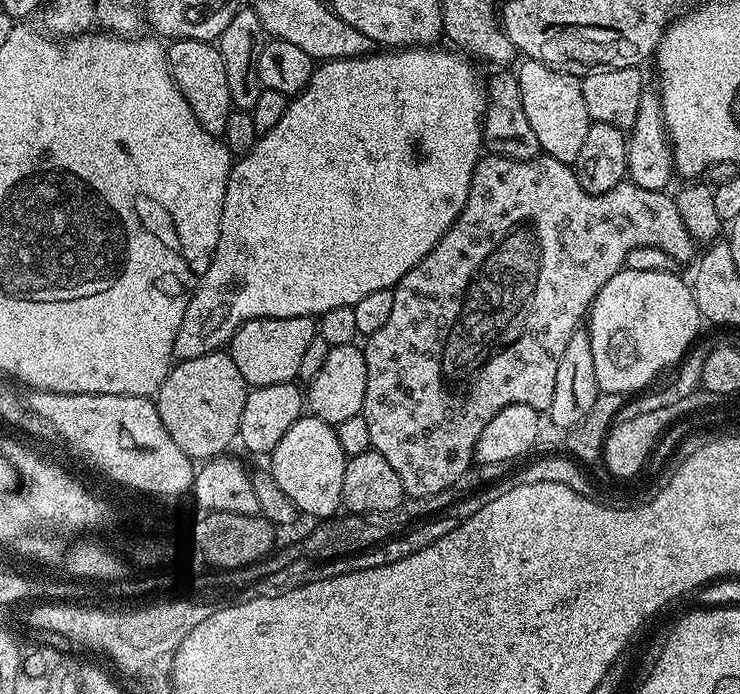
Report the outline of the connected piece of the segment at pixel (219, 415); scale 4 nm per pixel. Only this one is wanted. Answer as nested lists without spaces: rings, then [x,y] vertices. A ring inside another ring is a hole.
[[[227,351],[202,354],[202,358],[190,358],[173,363],[168,376],[154,393],[154,403],[166,434],[193,461],[203,462],[214,456],[225,455],[233,443],[237,443],[242,422],[242,409],[250,386],[242,378],[238,366],[234,366]]]

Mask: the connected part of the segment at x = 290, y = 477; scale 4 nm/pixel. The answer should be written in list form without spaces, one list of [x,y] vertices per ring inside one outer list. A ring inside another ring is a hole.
[[[311,414],[301,416],[298,422],[294,422],[294,426],[290,426],[290,430],[286,430],[286,434],[282,434],[282,442],[278,442],[276,449],[271,452],[270,460],[272,460],[270,471],[274,482],[278,482],[282,494],[286,494],[290,502],[294,502],[297,513],[304,515],[305,512],[308,516],[316,516],[312,518],[327,518],[341,511],[342,478],[346,474],[349,457],[344,455],[333,425]]]

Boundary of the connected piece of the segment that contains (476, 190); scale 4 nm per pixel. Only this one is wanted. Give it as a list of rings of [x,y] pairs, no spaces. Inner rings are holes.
[[[493,154],[481,155],[472,175],[464,209],[460,211],[450,230],[446,230],[446,234],[436,243],[434,250],[430,250],[430,254],[426,254],[426,258],[418,262],[418,266],[411,268],[396,283],[396,287],[392,289],[394,307],[390,318],[362,344],[366,358],[366,398],[362,414],[366,418],[367,428],[370,429],[371,451],[382,454],[382,458],[390,462],[394,474],[402,478],[405,497],[429,496],[438,494],[438,490],[457,487],[462,474],[473,467],[476,443],[482,430],[486,430],[486,422],[490,422],[490,418],[494,418],[498,410],[506,410],[506,406],[515,404],[537,410],[551,409],[554,382],[558,378],[558,361],[566,351],[570,334],[581,327],[598,290],[602,290],[602,286],[606,286],[606,282],[610,282],[614,274],[622,271],[626,254],[630,254],[634,246],[658,246],[678,262],[688,259],[691,261],[697,255],[698,245],[692,239],[690,230],[686,230],[686,222],[682,222],[682,214],[678,214],[675,199],[668,195],[667,191],[642,190],[642,186],[625,182],[596,196],[581,186],[573,165],[563,164],[549,156],[539,154],[531,160],[515,160],[513,157]]]

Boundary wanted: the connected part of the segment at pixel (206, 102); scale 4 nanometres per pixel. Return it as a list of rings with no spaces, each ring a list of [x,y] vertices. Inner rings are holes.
[[[173,40],[167,45],[168,69],[190,110],[194,110],[194,118],[202,126],[202,130],[213,134],[223,133],[226,118],[232,113],[232,99],[226,82],[226,62],[222,62],[222,54],[215,43],[207,40]]]

